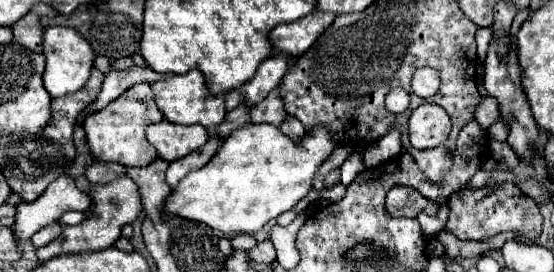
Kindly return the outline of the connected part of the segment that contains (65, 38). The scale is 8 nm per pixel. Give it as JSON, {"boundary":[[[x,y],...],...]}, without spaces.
{"boundary":[[[66,26],[46,28],[42,38],[44,38],[44,56],[46,56],[44,88],[48,90],[48,94],[52,98],[68,96],[68,94],[78,92],[86,84],[86,80],[90,76],[94,50],[86,44],[86,40],[82,40],[82,36],[78,36],[72,28],[66,28]]]}

